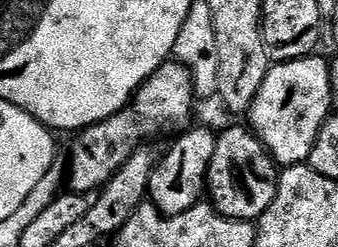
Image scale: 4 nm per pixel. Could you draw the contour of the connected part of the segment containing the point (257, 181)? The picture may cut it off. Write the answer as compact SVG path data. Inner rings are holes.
M249 127L226 128L217 133L216 154L210 163L208 196L220 215L233 220L257 221L278 193L280 165Z

